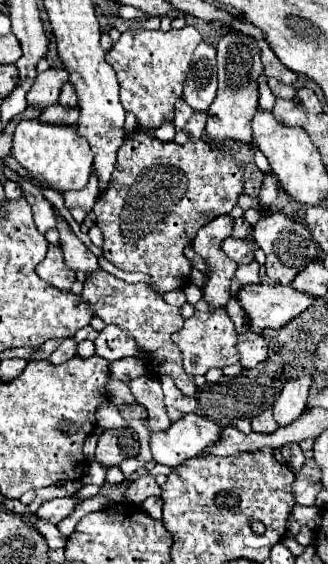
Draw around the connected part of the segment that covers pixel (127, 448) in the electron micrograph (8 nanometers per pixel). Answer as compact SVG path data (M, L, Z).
M117 428L117 430L105 430L99 436L97 452L95 456L105 464L113 466L115 462L121 462L127 456L135 456L139 452L139 440L133 428Z

